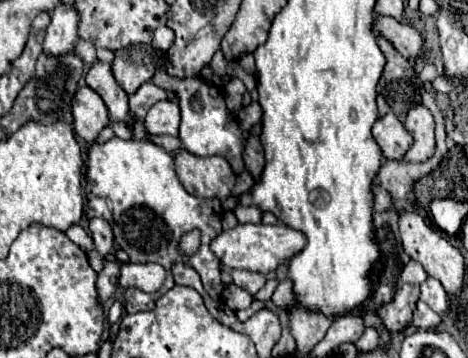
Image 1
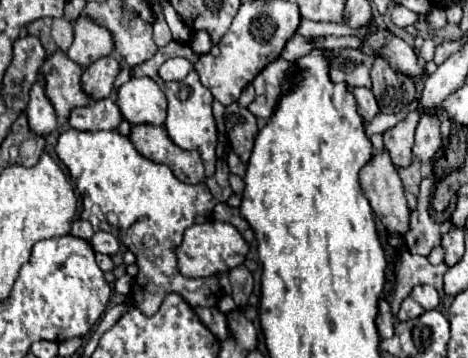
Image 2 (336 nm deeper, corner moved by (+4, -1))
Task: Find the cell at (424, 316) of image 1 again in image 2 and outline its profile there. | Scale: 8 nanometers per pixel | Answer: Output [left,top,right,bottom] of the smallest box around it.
[398,296,424,320]

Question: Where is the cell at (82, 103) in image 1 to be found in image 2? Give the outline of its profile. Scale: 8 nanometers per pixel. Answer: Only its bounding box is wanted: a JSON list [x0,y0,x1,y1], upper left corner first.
[42,52,90,118]

